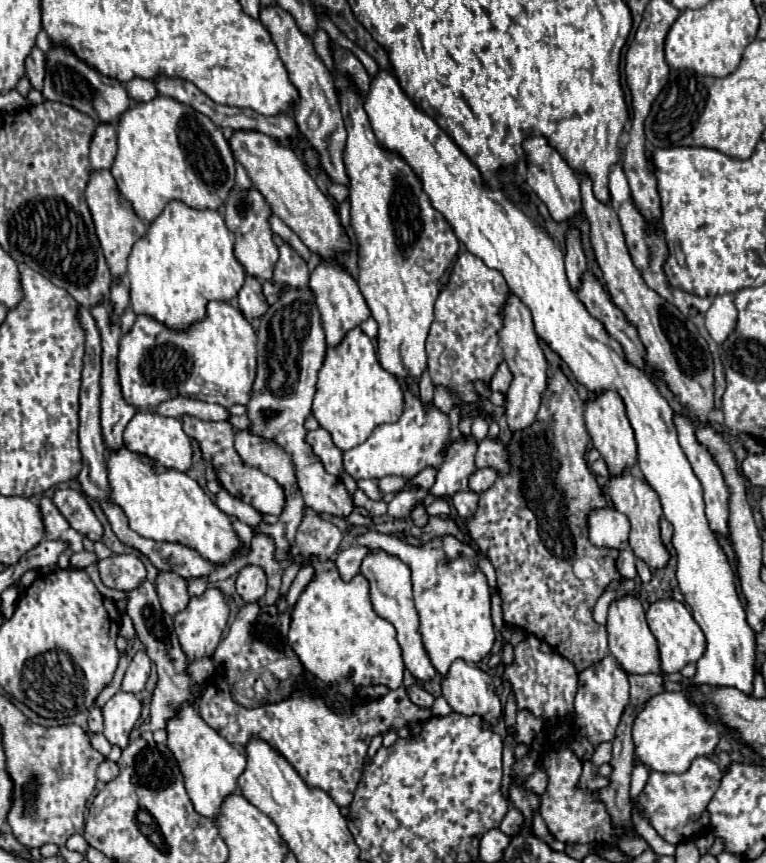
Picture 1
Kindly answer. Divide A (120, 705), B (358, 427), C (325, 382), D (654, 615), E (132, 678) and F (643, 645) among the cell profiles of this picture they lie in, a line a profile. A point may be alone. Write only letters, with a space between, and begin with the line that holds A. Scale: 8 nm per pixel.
A
B C
D
E
F

